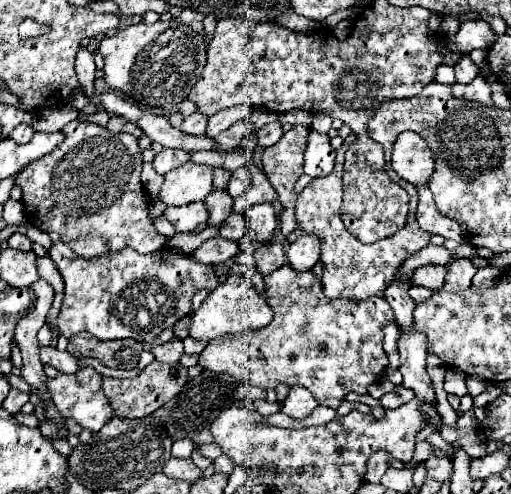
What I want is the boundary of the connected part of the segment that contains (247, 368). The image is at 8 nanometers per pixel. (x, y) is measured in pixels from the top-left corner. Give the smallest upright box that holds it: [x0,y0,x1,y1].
[200,264,394,408]

